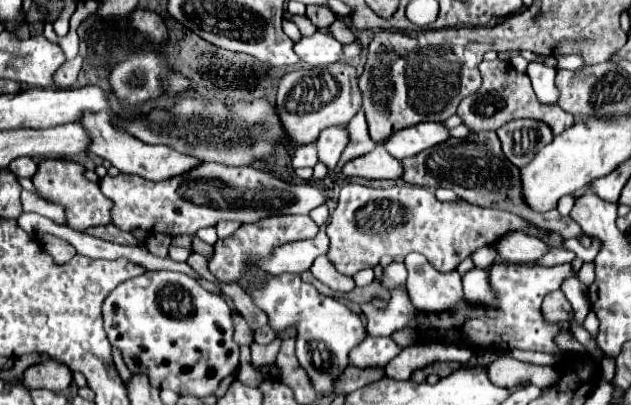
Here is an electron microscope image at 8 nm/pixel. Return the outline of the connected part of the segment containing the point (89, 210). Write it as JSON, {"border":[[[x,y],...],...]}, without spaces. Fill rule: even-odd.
{"border":[[[42,159],[38,165],[38,173],[34,175],[34,185],[36,189],[50,201],[60,203],[66,207],[66,217],[68,217],[68,227],[72,229],[88,229],[96,225],[108,225],[110,221],[110,209],[112,203],[102,195],[100,187],[96,183],[90,183],[84,179],[84,167],[66,161],[66,159]]]}

